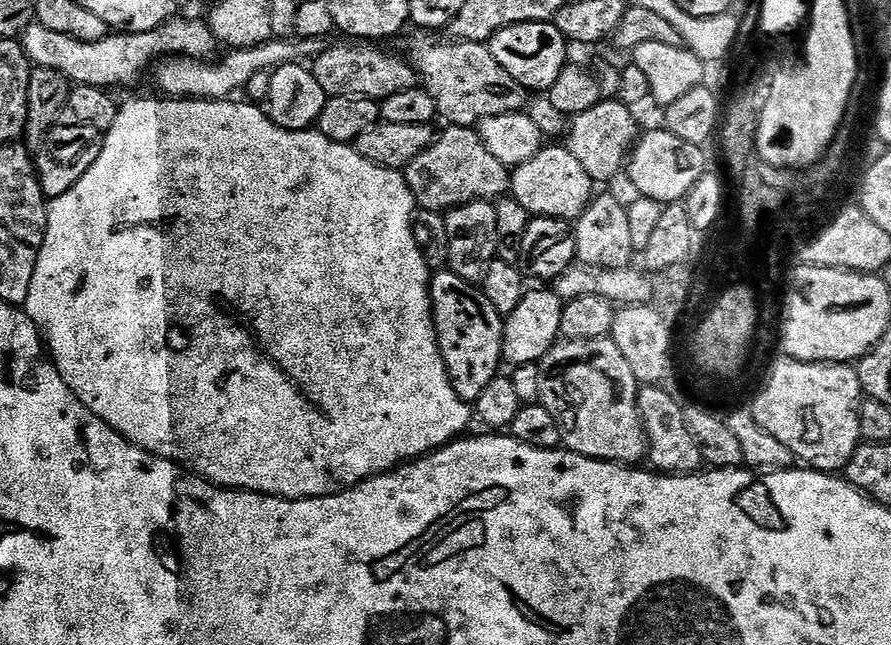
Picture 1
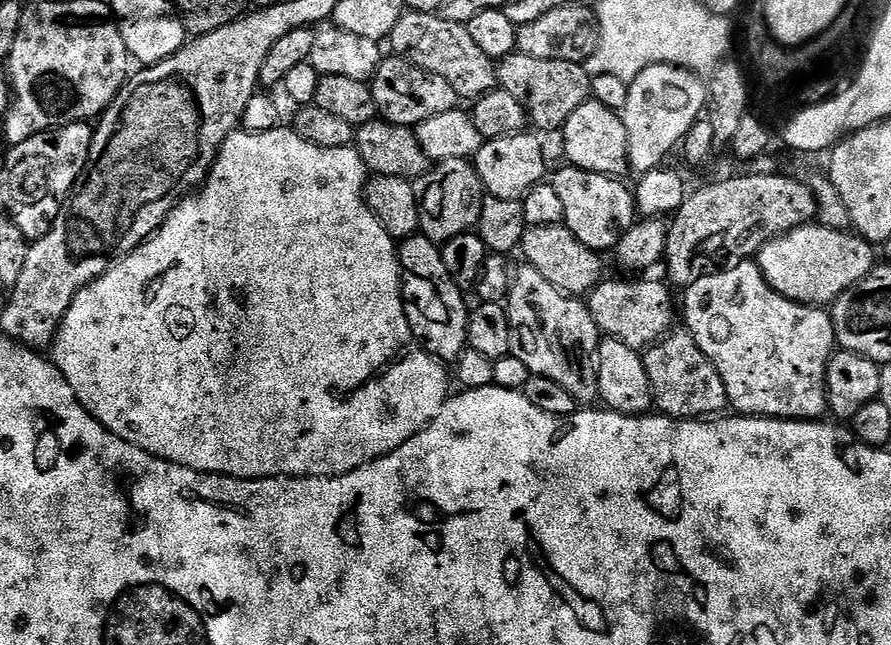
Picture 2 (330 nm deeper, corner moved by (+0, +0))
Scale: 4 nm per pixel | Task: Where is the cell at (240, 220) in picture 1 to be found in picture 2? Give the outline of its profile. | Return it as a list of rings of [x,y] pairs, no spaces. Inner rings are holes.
[[[281,126],[269,132],[245,132],[243,130],[231,132],[221,144],[220,151],[216,153],[216,160],[209,168],[208,176],[205,177],[199,191],[185,196],[168,213],[167,218],[160,225],[160,229],[153,236],[149,236],[144,243],[139,244],[129,256],[123,256],[122,259],[117,260],[110,271],[102,274],[94,282],[87,284],[70,302],[70,306],[60,323],[60,329],[56,331],[56,338],[50,345],[50,359],[53,364],[58,366],[58,370],[62,370],[66,382],[70,382],[76,395],[76,401],[103,428],[110,430],[118,438],[146,450],[146,454],[157,456],[160,460],[189,468],[195,472],[213,472],[216,476],[232,476],[236,480],[265,480],[271,476],[341,476],[398,450],[398,446],[402,446],[407,440],[414,438],[414,434],[422,431],[448,401],[450,376],[449,373],[448,376],[444,373],[445,365],[440,362],[432,362],[436,364],[407,364],[406,361],[400,360],[400,355],[404,352],[404,340],[400,337],[400,331],[406,328],[406,300],[402,295],[402,273],[400,271],[398,244],[390,233],[381,226],[376,215],[369,210],[368,204],[364,201],[365,183],[366,169],[362,158],[356,153],[355,147],[323,148],[322,146],[314,146],[310,142],[298,138],[298,134],[288,126]]]

